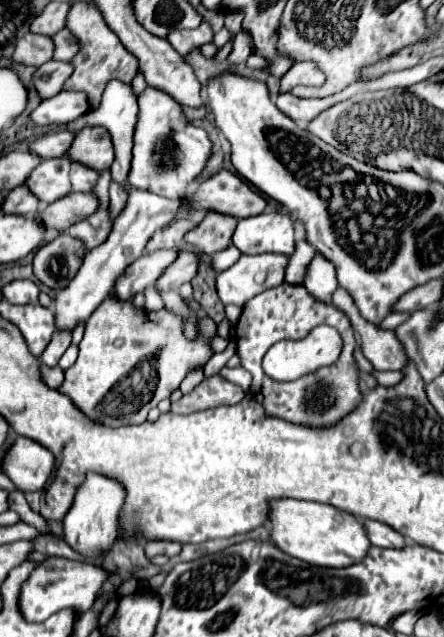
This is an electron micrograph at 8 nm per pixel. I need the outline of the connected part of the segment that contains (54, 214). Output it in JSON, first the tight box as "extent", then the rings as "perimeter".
{"extent":[38,194,98,232],"perimeter":[[[68,194],[62,200],[48,204],[38,212],[40,224],[50,232],[64,232],[74,222],[94,214],[98,208],[98,200],[94,194]]]}

